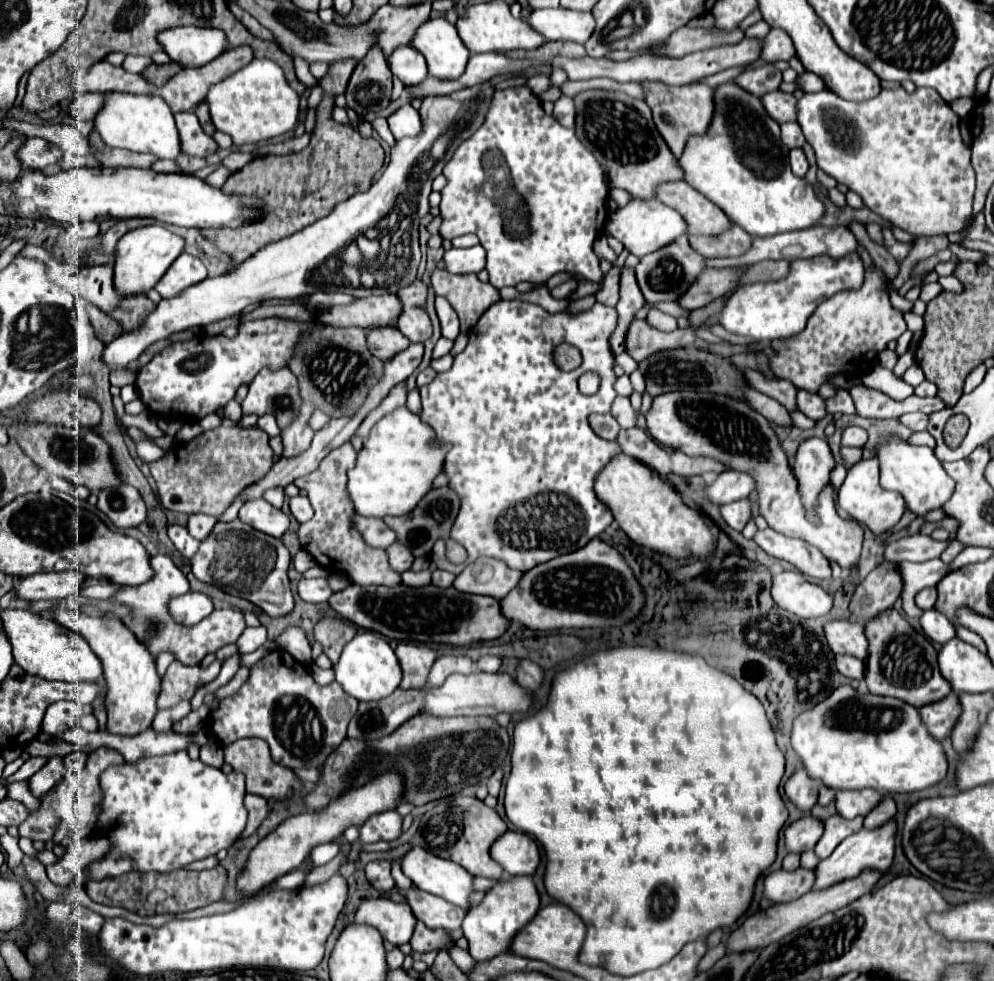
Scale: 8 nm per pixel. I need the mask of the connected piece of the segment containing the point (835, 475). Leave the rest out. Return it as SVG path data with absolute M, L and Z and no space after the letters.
M837 463L837 465L835 465L835 469L833 469L833 473L831 473L831 483L833 483L835 489L834 493L835 506L837 509L837 513L841 513L843 517L849 517L849 515L847 515L847 513L843 513L843 510L840 509L839 505L837 505L837 497L841 483L843 483L846 475L847 475L847 469L845 469L845 467L841 465L841 463Z

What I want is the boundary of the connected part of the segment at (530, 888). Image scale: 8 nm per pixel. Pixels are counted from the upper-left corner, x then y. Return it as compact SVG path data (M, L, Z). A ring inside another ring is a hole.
M507 877L501 885L487 891L485 899L471 907L463 919L463 935L469 941L469 953L475 961L489 961L501 953L509 953L513 937L525 927L539 911L539 893L531 877Z

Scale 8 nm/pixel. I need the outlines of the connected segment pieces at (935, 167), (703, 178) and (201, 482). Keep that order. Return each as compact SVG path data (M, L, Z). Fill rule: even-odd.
M903 87L899 89L881 89L881 93L873 101L865 103L851 103L845 101L837 95L833 95L829 89L823 89L819 93L805 93L797 101L797 121L803 129L805 139L809 145L815 149L817 155L817 165L831 177L835 177L839 183L847 185L851 191L861 195L863 203L883 219L891 221L895 227L909 231L913 235L949 235L953 231L963 231L969 227L971 219L971 201L973 201L973 191L975 191L975 173L971 169L971 159L969 159L969 149L963 145L961 133L959 133L959 117L953 113L953 109L941 99L941 95L935 89L917 89L915 93L907 93Z
M729 81L715 89L713 125L705 135L689 139L679 165L685 171L685 181L719 205L735 225L743 227L753 237L767 237L783 231L815 227L825 215L825 205L817 199L811 183L791 173L787 155L789 149L779 139L779 123L767 115L761 99Z
M217 427L203 431L199 437L187 443L175 443L157 461L147 463L157 483L161 505L171 511L183 513L209 513L221 517L235 497L257 483L273 467L273 449L269 447L269 435L259 427ZM207 465L221 465L219 475L207 475Z

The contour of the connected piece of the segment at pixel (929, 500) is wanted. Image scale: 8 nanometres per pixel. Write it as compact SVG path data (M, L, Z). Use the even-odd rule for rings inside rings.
M885 435L879 439L875 455L881 465L881 487L899 491L907 503L907 507L923 517L931 509L943 507L943 503L951 497L955 481L945 473L933 449L927 445L913 445L899 435Z

